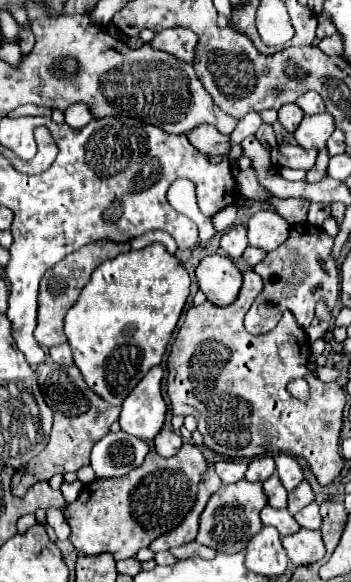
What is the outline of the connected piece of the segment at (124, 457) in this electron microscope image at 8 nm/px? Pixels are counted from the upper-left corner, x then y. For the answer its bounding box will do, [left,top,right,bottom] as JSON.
[90,432,148,478]

